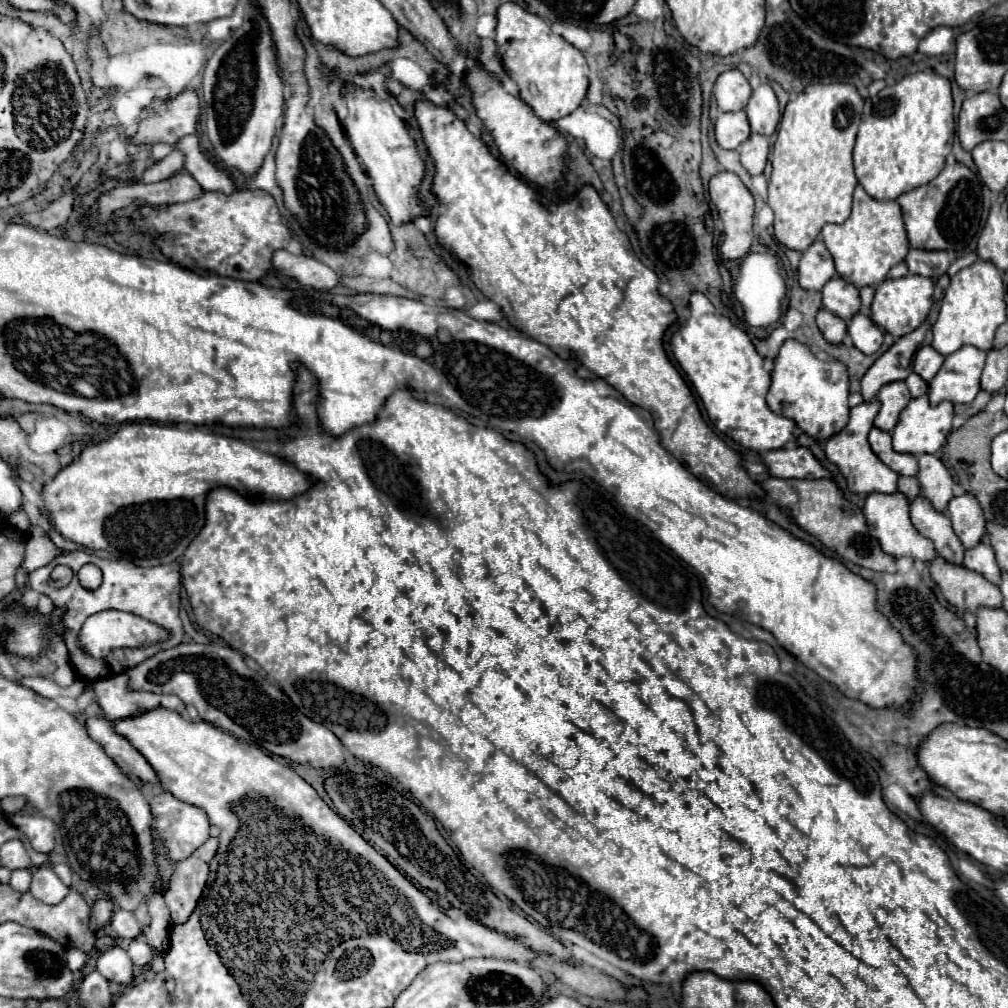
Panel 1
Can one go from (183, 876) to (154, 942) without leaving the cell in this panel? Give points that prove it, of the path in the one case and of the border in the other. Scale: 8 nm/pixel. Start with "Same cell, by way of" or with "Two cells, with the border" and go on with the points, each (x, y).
Two cells, with the border (163, 889), (165, 904), (168, 906), (171, 915), (171, 924)

